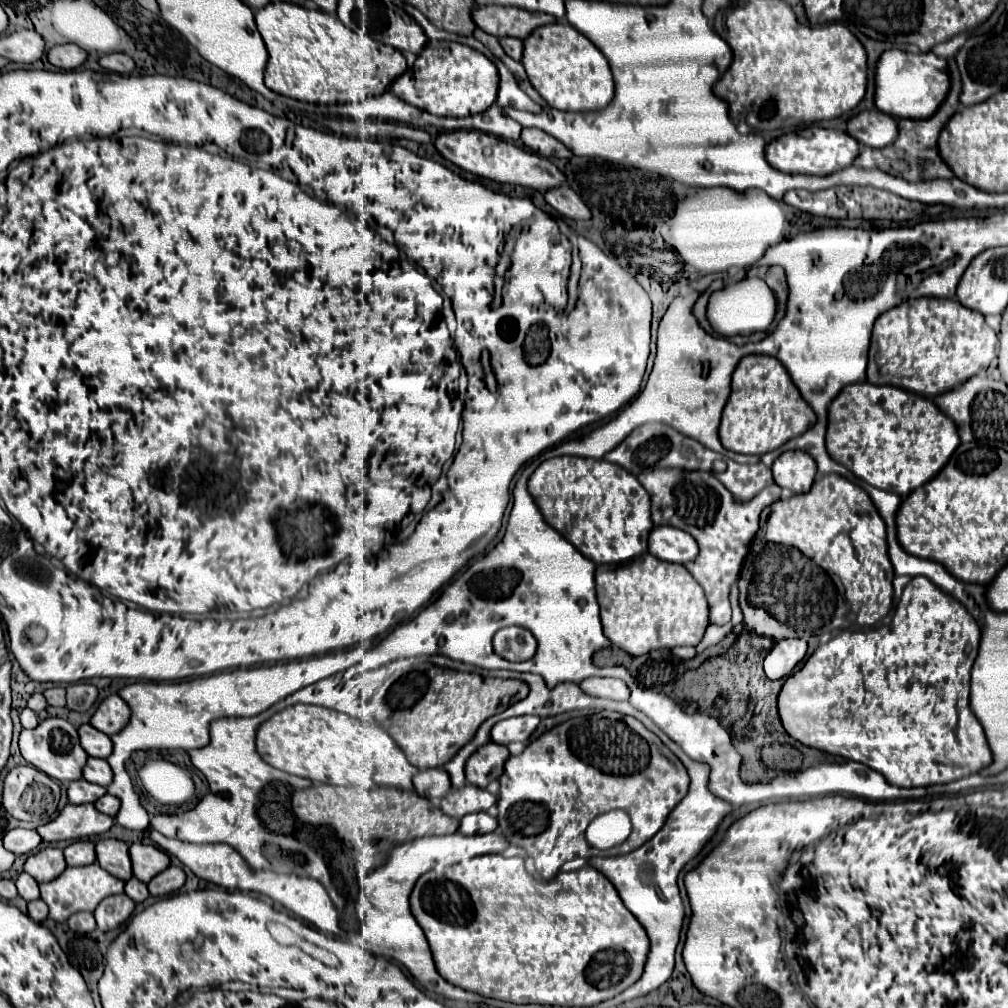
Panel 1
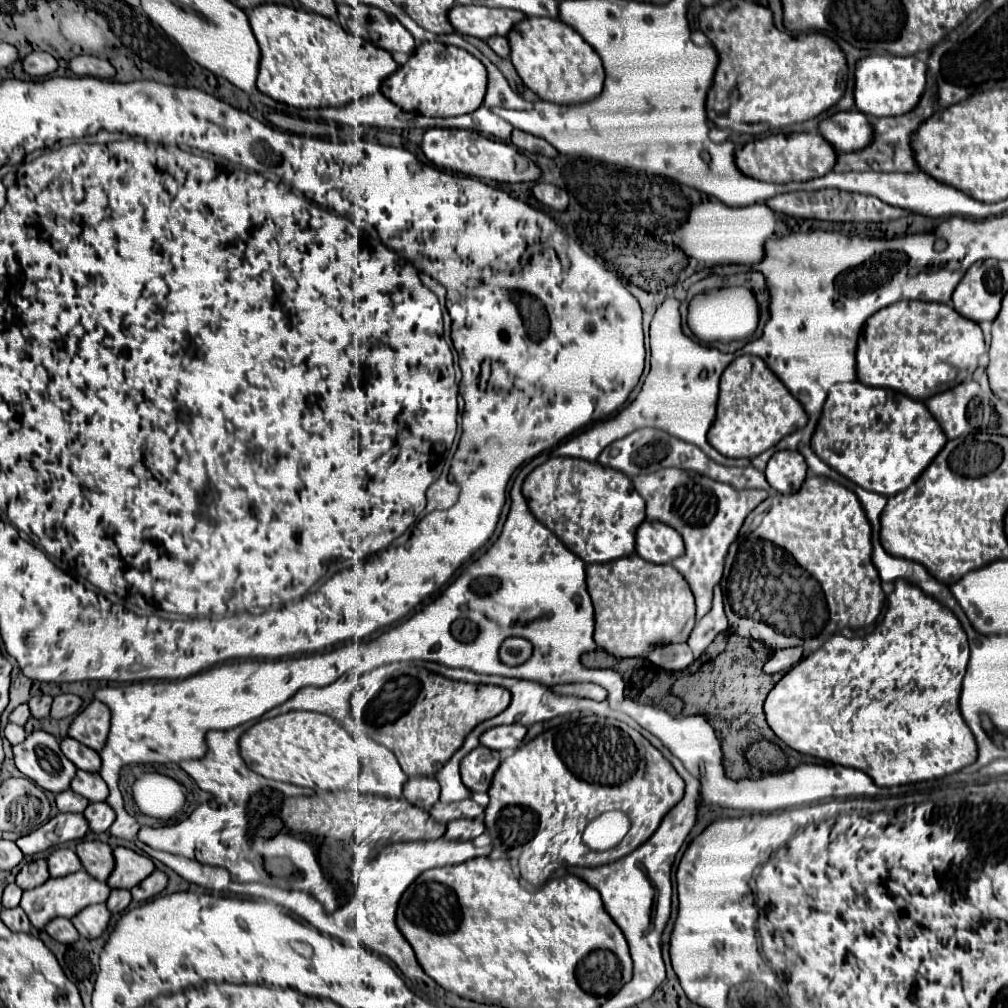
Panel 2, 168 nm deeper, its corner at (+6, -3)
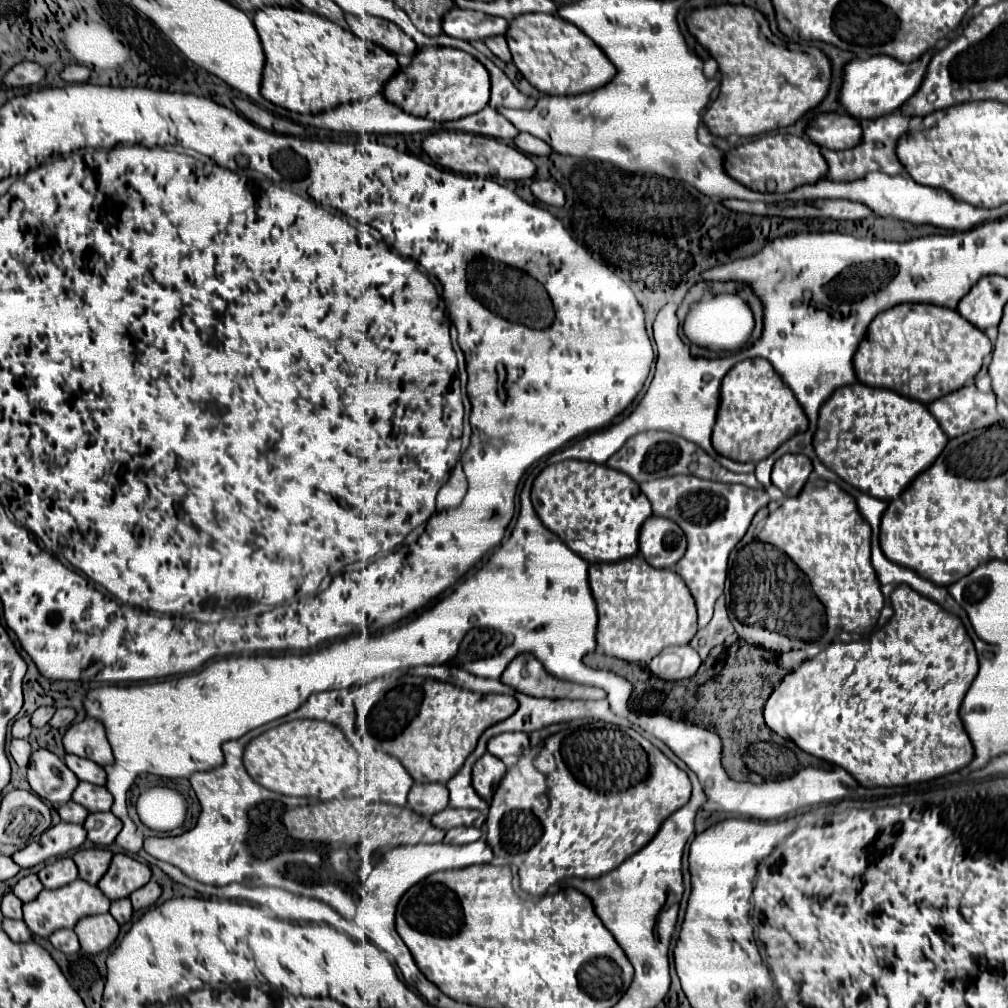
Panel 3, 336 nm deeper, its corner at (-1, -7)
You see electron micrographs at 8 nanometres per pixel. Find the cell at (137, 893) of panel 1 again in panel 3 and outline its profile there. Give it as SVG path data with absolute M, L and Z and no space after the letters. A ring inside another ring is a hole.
M120 898L120 900L114 900L112 902L112 908L110 908L110 914L114 916L114 920L118 924L124 924L132 918L132 902L130 898Z

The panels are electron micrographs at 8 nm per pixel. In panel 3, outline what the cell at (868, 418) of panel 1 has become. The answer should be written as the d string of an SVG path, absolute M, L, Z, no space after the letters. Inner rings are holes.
M862 382L842 386L824 402L820 408L820 420L816 430L816 454L832 472L836 472L844 482L852 484L860 492L866 492L880 500L894 500L898 498L908 484L924 472L928 466L934 464L938 454L944 450L948 436L940 430L936 418L932 418L930 410L912 398L904 398L894 390L866 386Z

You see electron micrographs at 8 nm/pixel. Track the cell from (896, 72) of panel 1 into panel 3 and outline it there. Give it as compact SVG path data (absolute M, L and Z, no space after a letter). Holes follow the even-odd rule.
M928 51L920 60L904 64L898 62L896 58L888 58L886 54L872 56L872 58L854 58L850 64L844 68L844 86L840 92L840 102L842 106L854 116L856 120L870 120L870 118L880 118L884 114L892 114L906 104L916 90L920 88L928 62L931 61L933 52Z

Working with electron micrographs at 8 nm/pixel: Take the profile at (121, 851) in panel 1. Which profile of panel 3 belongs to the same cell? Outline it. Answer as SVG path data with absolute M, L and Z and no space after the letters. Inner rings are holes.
M90 848L78 850L72 858L80 870L80 878L88 884L98 884L110 866L112 852L108 848Z

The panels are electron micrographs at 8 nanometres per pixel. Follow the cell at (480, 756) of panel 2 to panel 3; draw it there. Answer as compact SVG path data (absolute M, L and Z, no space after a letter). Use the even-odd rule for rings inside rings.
M484 754L472 770L472 786L474 790L480 794L480 798L484 798L486 802L492 800L502 776L506 774L506 766L500 758L492 756L492 754Z

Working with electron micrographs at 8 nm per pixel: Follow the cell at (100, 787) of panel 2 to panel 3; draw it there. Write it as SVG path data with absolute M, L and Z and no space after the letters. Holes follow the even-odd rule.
M80 782L72 794L72 800L88 808L90 812L108 812L114 802L114 796L108 792L106 786Z

